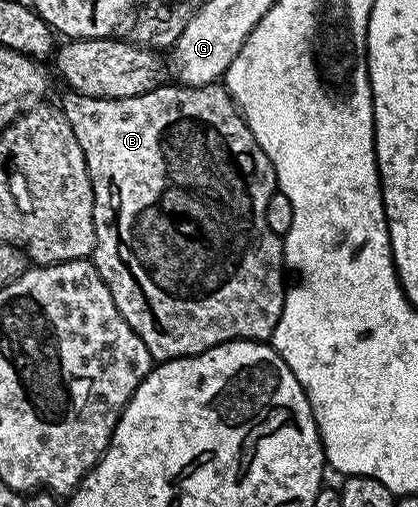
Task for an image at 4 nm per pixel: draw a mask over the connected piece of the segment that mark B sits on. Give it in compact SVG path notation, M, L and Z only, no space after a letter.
M162 83L143 95L127 99L88 97L72 91L66 94L63 112L67 123L71 123L71 131L75 131L75 139L79 139L79 147L83 147L87 171L93 184L93 218L97 242L91 260L107 283L111 299L115 299L115 307L119 307L119 315L123 315L131 331L135 331L135 335L139 335L143 343L147 343L147 351L153 356L154 362L194 357L228 341L268 342L279 323L287 288L285 242L282 234L267 227L267 202L273 193L278 192L277 172L263 147L259 147L251 127L245 122L245 117L237 108L237 102L224 84Z

